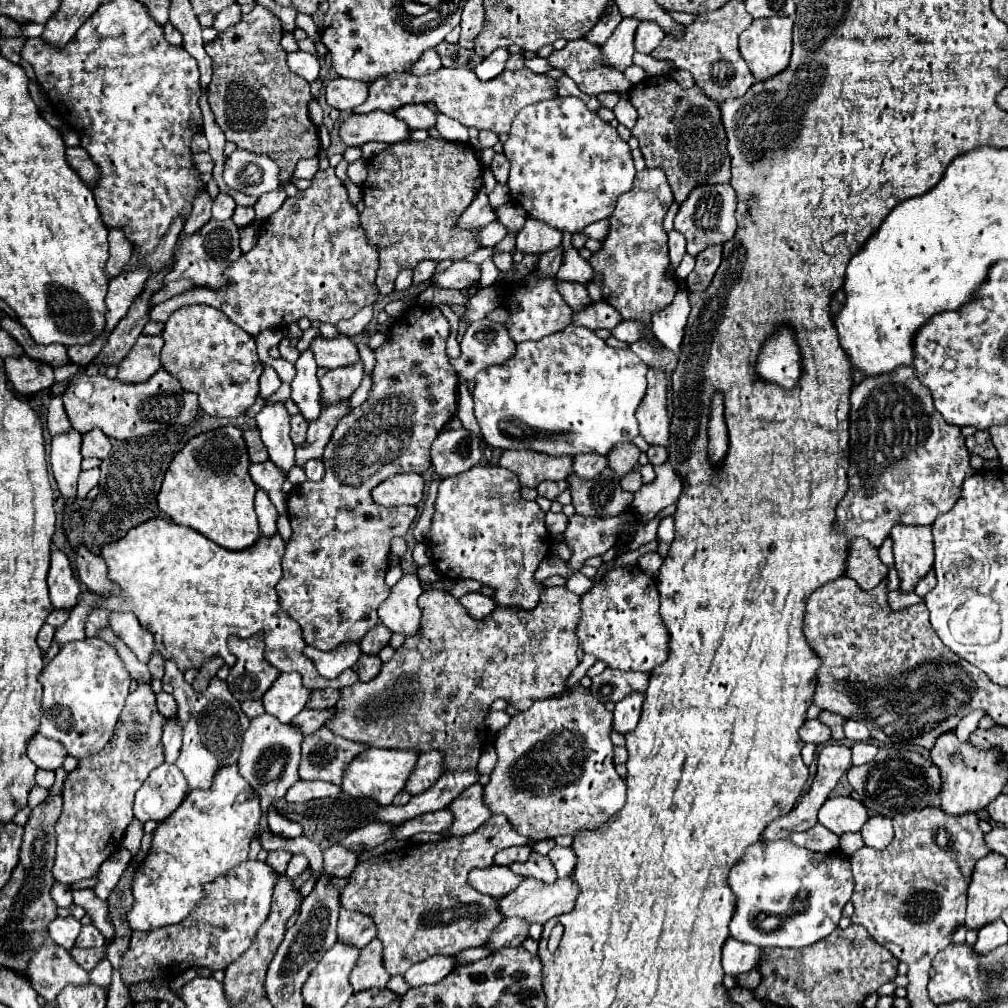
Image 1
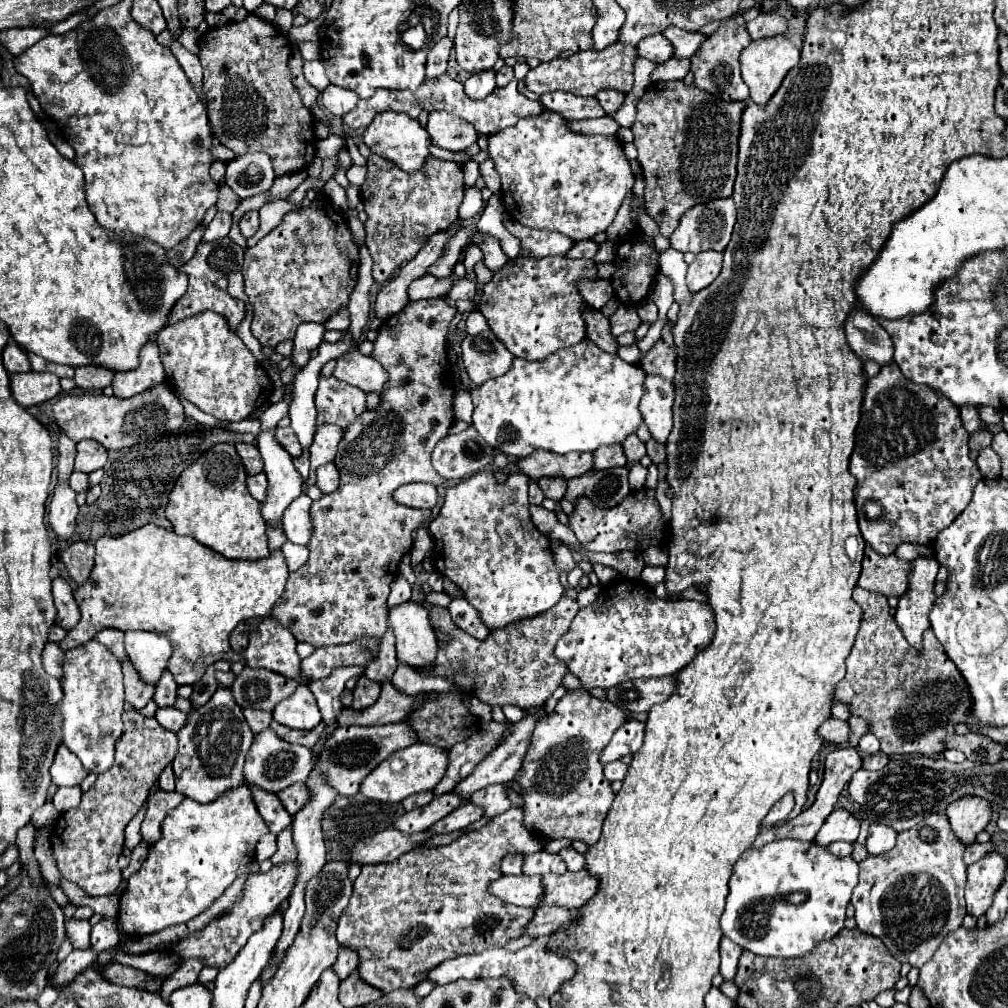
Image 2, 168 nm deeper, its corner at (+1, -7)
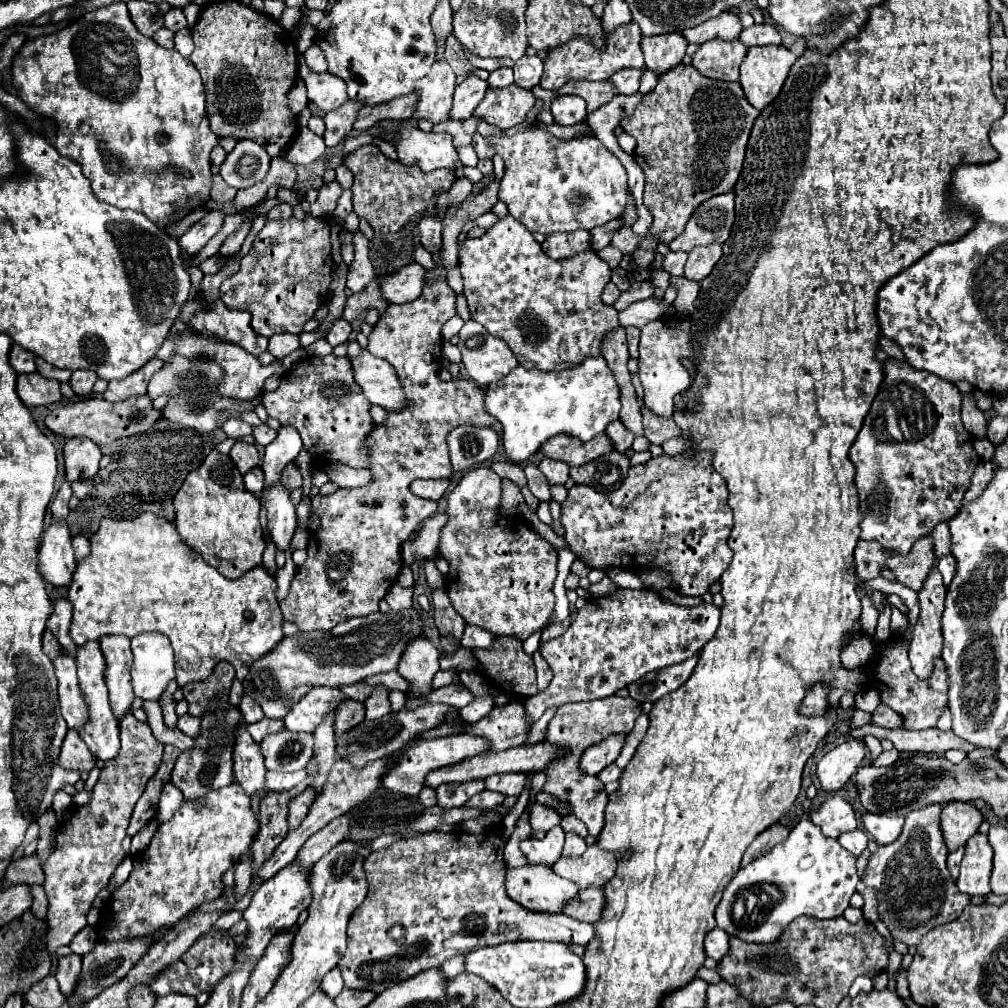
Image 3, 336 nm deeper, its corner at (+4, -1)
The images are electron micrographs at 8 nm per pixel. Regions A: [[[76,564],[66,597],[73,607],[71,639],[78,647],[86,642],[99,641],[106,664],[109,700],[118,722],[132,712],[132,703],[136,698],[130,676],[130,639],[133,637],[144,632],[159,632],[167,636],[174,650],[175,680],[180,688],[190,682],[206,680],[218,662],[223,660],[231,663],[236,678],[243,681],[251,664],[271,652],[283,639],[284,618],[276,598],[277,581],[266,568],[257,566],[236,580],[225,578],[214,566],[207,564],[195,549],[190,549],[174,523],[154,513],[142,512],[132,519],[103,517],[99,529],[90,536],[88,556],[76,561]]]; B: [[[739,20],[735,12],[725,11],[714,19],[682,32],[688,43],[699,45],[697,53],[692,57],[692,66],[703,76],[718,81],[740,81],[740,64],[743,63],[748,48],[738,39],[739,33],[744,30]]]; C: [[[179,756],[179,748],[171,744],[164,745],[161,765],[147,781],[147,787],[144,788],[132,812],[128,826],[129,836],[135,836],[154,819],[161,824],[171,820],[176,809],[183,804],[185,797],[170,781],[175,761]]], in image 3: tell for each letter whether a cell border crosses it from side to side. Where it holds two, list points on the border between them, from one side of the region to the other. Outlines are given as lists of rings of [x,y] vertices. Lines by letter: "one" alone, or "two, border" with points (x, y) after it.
A: two, border (129, 639), (121, 634), (107, 634), (98, 640)
B: two, border (737, 39), (725, 40), (715, 37), (699, 45)
C: two, border (169, 780), (160, 792), (156, 818)

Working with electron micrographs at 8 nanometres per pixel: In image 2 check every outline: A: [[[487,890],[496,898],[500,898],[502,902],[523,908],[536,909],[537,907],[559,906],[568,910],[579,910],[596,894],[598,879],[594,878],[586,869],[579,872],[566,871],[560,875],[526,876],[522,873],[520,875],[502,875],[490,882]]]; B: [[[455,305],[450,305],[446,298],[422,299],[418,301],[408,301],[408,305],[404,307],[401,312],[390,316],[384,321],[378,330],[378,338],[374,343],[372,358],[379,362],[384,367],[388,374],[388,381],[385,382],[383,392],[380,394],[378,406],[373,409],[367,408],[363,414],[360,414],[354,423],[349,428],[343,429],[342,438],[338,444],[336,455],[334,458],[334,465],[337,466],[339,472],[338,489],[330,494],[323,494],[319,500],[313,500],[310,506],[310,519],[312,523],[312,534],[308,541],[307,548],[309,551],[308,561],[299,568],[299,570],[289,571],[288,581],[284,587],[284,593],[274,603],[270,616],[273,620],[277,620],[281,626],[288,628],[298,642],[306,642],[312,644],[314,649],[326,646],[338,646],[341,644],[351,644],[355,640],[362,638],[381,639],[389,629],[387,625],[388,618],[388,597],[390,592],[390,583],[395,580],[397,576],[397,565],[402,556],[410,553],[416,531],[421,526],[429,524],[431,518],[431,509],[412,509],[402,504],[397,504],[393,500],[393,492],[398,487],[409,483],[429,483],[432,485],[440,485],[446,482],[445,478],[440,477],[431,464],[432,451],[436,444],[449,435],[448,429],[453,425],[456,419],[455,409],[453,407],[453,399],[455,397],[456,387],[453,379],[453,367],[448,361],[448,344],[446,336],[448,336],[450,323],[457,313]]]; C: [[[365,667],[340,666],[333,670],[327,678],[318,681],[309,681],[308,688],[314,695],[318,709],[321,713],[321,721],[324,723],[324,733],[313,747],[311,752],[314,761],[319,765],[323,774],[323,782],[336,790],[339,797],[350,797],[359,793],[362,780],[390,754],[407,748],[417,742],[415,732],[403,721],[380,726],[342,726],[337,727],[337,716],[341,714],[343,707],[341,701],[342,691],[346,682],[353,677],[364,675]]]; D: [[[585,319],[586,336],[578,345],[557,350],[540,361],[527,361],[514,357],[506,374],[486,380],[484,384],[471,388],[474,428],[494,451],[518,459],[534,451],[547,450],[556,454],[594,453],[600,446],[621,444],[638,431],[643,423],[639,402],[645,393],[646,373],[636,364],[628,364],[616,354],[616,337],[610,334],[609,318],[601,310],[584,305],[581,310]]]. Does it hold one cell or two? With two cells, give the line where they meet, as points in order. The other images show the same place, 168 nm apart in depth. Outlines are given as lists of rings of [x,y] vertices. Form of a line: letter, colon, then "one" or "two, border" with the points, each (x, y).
A: two, border (541, 876), (540, 881), (543, 891), (541, 900), (538, 903), (539, 906)
B: one
C: two, border (337, 727), (325, 740), (325, 745), (314, 758)
D: two, border (587, 336), (601, 349), (615, 354)

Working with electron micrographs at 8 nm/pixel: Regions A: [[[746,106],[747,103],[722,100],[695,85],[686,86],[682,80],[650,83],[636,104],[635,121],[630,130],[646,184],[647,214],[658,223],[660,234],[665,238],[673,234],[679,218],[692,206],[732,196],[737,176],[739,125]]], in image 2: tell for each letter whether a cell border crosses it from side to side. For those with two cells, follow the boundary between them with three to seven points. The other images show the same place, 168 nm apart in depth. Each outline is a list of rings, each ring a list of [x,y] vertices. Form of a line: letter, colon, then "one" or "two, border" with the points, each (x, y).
A: one

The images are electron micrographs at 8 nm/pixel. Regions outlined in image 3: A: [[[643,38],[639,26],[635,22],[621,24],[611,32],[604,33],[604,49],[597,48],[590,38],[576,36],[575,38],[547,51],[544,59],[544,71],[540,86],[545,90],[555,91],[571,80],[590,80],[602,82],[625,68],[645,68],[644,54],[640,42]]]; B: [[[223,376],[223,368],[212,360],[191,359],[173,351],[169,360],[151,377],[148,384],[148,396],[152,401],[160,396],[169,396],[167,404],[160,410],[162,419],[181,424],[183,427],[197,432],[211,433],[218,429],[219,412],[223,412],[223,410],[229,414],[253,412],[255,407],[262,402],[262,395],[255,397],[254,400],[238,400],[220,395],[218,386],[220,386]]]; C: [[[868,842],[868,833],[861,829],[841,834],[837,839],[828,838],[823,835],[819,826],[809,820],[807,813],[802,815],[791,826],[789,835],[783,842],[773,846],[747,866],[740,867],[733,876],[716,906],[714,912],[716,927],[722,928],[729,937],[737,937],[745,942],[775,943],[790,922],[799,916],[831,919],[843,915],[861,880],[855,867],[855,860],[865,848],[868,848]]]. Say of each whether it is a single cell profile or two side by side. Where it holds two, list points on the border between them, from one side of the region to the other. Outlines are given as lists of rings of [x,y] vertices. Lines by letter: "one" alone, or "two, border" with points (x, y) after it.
A: one
B: one
C: two, border (837, 839), (846, 849), (855, 859)

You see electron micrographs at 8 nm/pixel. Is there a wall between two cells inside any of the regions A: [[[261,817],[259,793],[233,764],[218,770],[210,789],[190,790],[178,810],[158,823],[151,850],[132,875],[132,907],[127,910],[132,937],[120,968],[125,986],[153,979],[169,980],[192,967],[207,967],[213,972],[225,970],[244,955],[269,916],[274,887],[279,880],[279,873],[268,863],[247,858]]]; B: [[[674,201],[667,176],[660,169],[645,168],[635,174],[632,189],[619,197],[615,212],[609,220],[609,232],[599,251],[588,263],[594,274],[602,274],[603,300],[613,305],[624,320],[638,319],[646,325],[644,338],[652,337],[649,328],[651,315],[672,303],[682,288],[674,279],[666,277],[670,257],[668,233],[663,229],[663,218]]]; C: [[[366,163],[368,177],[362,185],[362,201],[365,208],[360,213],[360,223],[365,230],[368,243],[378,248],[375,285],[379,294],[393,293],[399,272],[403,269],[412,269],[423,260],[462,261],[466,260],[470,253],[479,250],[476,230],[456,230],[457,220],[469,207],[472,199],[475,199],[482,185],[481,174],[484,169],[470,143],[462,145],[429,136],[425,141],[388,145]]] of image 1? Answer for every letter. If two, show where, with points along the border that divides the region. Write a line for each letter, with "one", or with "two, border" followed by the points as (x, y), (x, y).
A: two, border (248, 860), (211, 882), (204, 889), (205, 896), (181, 921), (148, 931), (132, 932)
B: one
C: one

